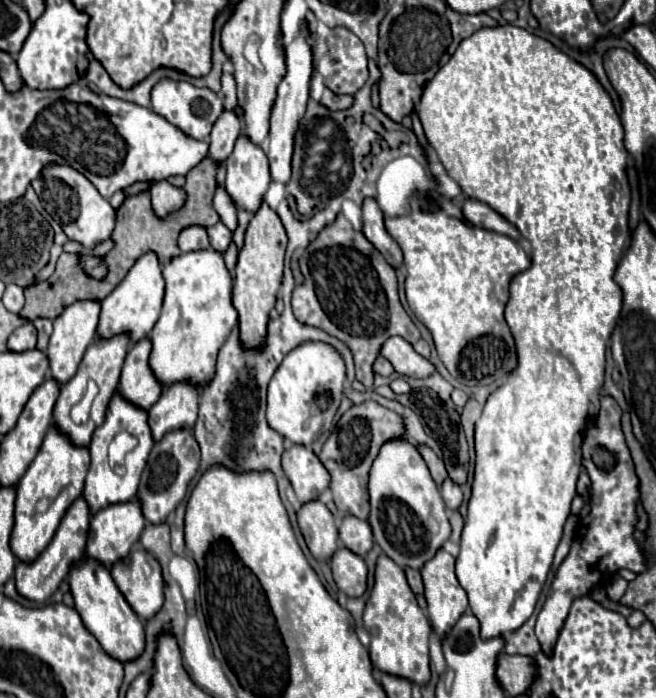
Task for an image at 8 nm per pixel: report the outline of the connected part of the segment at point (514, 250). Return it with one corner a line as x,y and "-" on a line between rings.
437,192
413,196
411,214
385,218
385,226
405,256
407,304
413,310
415,318
429,328
437,354
449,374
465,386
487,386
499,378
505,378
515,368
517,354
513,336
503,318
503,308
509,300
511,278
529,268
529,256
525,250
509,236
471,226
463,220
461,210

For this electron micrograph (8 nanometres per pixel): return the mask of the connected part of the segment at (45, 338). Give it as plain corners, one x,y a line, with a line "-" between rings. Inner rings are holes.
35,318
33,326
35,326
37,332
39,332
37,348
39,348
39,350
45,350
45,348
47,348
47,342
49,342
49,336
51,336
51,330
53,330
53,322
47,322
47,318

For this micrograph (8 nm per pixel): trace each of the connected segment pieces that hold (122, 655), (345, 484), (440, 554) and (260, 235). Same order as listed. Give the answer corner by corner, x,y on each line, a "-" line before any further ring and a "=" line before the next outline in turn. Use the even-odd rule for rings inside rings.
83,558
69,570
67,578
69,578
71,594
75,598
75,608
81,614
89,632
99,640
103,650
121,662
137,658
145,648
143,622
127,604
125,596
119,592
117,584
109,574
109,568
103,566
99,560
=
363,402
359,406
353,406
347,410
341,420
337,422
337,428
323,444
323,450
319,454
323,466
331,474
331,492
335,506
343,510
345,514
357,516
361,520
367,520
369,516
369,496
367,496
367,474
371,468
373,458
379,452
379,446
395,436
403,434
403,422
401,416
395,412
379,406
377,402
=
437,550
437,554
421,568
427,612
433,630
443,638
463,612
467,612
467,592
459,586
455,576
455,558
447,550
=
267,202
253,214
247,230
245,242
239,250
239,260
235,266
235,280
233,280
233,306
239,312
239,326
241,326
241,342
247,348
259,346
265,336
265,326
269,320
269,312
275,306
275,296
283,278
283,260
287,248
287,232
279,214
269,208

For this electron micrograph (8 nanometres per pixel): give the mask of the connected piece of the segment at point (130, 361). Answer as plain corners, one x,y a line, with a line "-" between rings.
143,338
131,346
125,358
125,366
119,380
119,392
125,400
149,410
161,396
163,386
155,382
155,374
151,374
151,366
147,366
147,358
151,354
151,340

